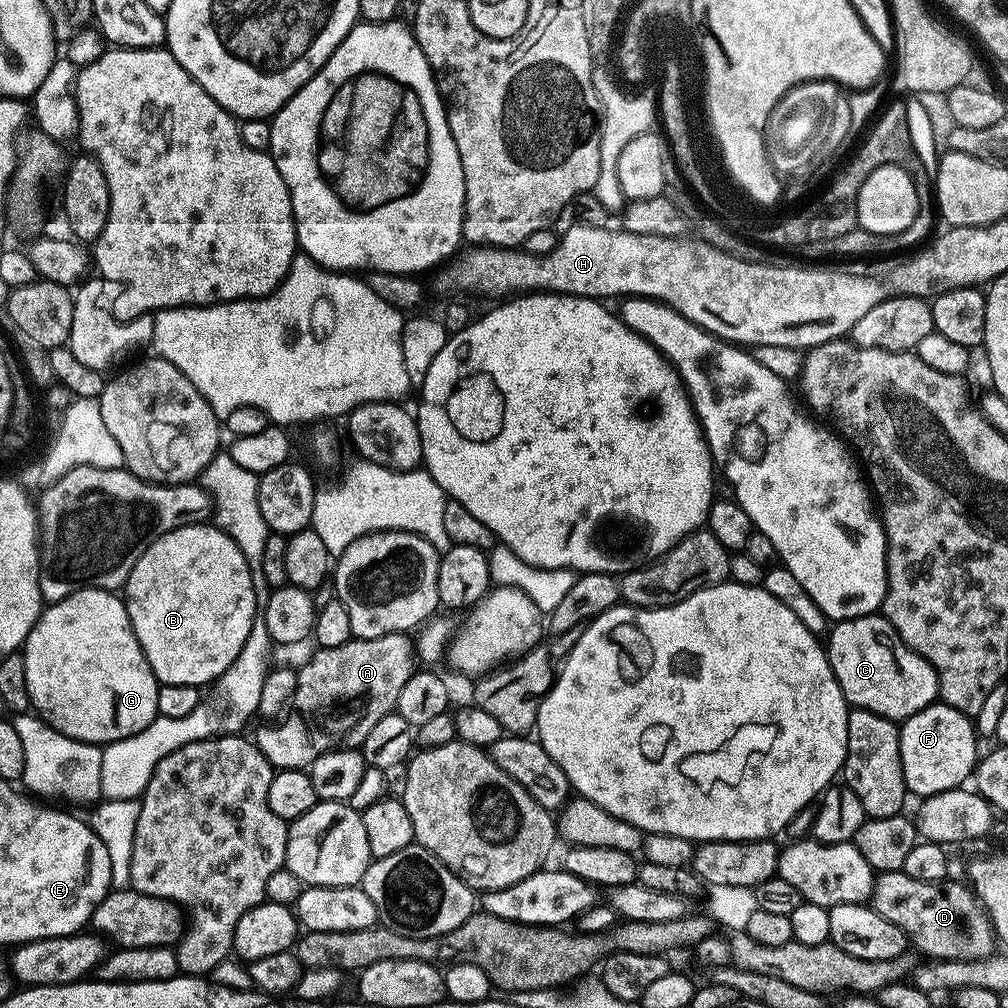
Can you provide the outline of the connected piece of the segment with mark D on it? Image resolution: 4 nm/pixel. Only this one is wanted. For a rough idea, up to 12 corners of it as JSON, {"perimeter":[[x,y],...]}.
{"perimeter":[[877,875],[870,906],[921,957],[986,959],[996,931],[955,878]]}

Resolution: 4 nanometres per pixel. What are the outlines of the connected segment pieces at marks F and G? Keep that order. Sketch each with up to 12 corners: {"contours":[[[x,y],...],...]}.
{"contours":[[[937,702],[903,720],[913,797],[969,783],[973,717]],[[115,591],[48,604],[22,655],[35,715],[103,746],[161,683]]]}

